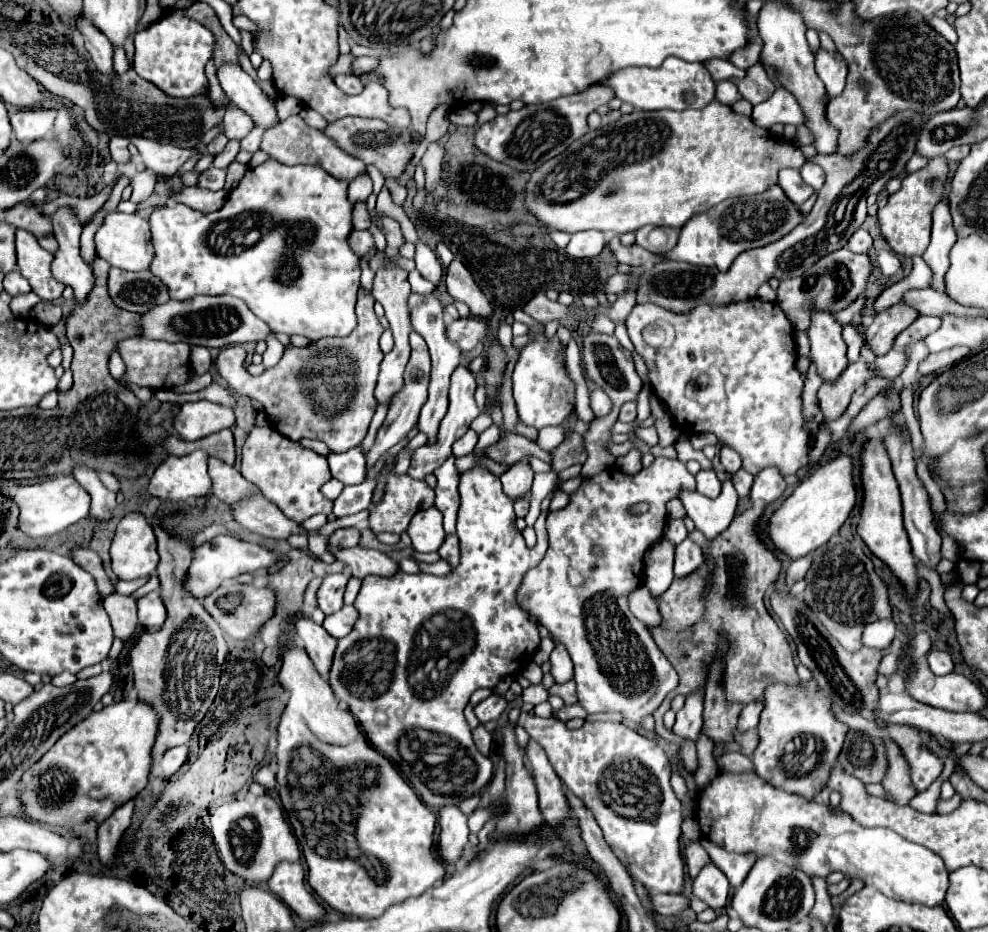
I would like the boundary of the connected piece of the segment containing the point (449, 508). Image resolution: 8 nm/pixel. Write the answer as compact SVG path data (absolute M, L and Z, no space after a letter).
M450 455L438 469L432 471L436 477L436 507L444 515L444 529L446 533L456 533L456 517L460 507L460 495L458 495L458 481L460 473L456 469L456 457Z

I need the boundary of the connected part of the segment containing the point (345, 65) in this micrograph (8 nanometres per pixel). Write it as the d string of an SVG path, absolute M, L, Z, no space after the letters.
M340 55L338 63L330 69L332 77L334 77L336 73L350 73L350 71L352 71L352 63L354 63L354 55Z

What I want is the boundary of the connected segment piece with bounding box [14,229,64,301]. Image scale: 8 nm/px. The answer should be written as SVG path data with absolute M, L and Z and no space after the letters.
M16 229L16 255L18 255L18 271L28 279L32 291L44 301L54 301L62 297L64 285L60 285L50 271L50 263L54 255L40 247L38 239L24 229Z

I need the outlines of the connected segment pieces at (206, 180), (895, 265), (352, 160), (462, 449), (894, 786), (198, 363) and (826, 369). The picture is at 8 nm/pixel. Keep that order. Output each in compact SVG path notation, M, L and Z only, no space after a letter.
M210 167L210 169L204 171L204 175L200 177L198 187L210 189L210 191L220 191L220 189L224 189L224 183L226 183L226 171L220 171L220 169L216 169L216 167Z
M882 249L882 251L878 251L878 265L880 265L880 271L884 273L884 275L894 275L894 273L898 273L900 271L900 261L898 261L898 257L892 253L892 251L886 251L886 249Z
M292 115L286 121L274 125L272 129L266 129L260 149L264 149L272 159L282 161L284 165L296 165L296 163L320 165L324 171L334 173L334 177L340 177L340 179L346 179L346 181L352 181L356 175L366 171L366 165L360 159L356 159L356 157L348 155L346 151L342 151L336 145L336 141L326 137L322 131L312 129L310 125L306 125L300 115Z
M468 429L456 443L454 443L454 447L452 447L452 453L456 455L456 457L464 457L464 455L470 455L472 451L474 451L474 447L476 447L476 441L478 441L478 435L472 431L472 429Z
M884 741L884 743L888 749L890 767L888 767L888 773L882 781L882 787L886 789L886 793L890 793L890 797L896 805L908 805L910 799L916 795L916 789L910 781L908 763L904 763L900 747L894 741Z
M191 346L190 364L196 375L207 373L212 367L214 360L208 348L203 346Z
M812 309L808 335L812 345L810 357L814 359L818 373L824 381L834 381L848 365L846 343L842 339L842 323L838 323L830 311Z

